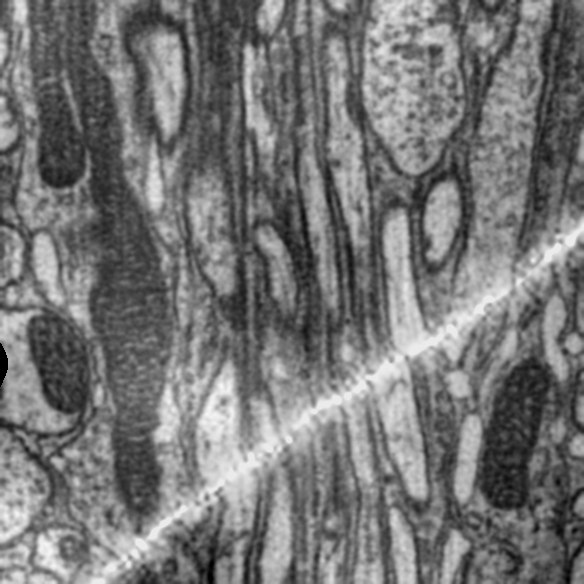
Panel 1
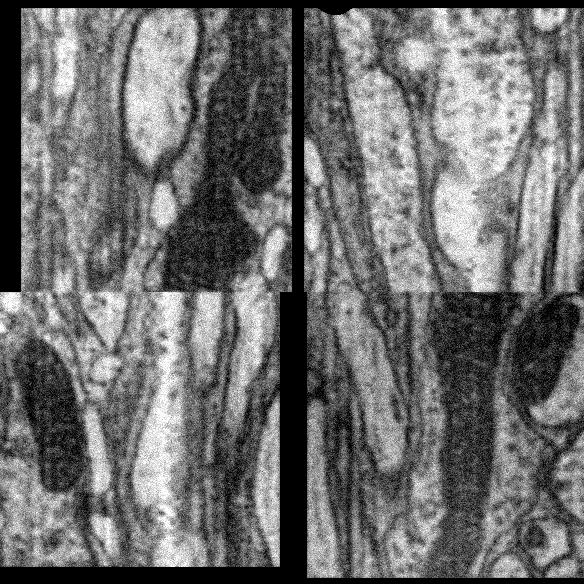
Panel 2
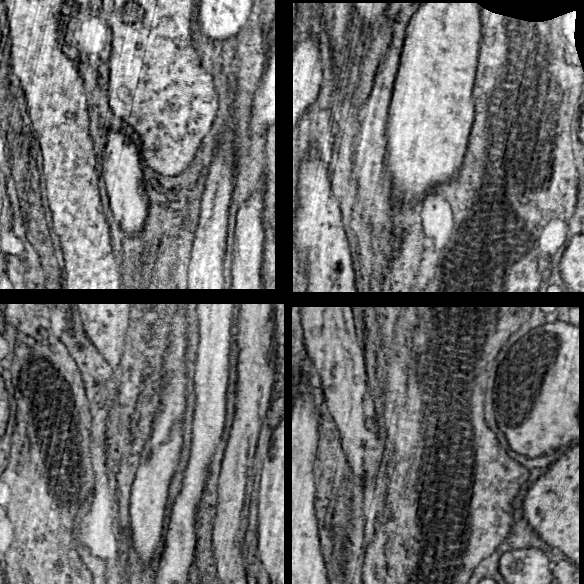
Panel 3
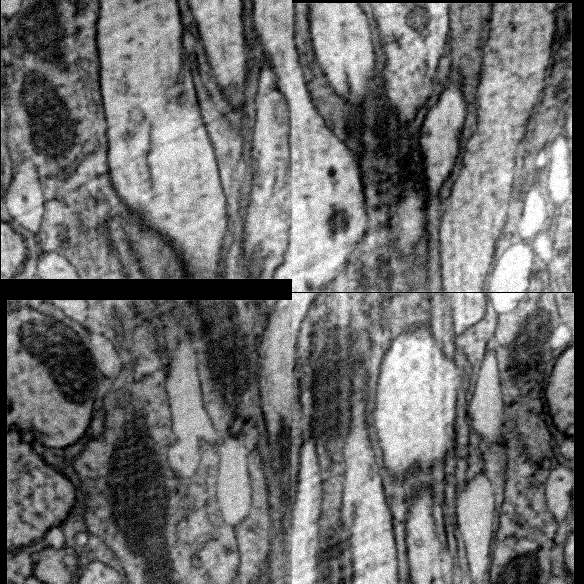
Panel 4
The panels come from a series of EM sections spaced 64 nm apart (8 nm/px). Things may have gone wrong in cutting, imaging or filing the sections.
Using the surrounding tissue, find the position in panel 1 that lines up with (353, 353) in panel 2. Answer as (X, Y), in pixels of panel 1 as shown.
(251, 363)

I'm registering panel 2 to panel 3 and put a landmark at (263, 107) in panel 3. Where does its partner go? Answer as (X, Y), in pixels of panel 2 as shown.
(583, 109)

